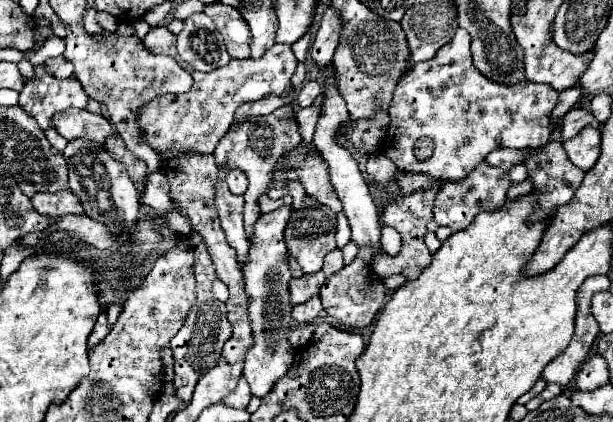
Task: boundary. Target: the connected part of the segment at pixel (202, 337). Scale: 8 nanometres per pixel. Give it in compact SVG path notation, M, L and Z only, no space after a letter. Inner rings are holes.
M199 244L195 248L195 280L197 280L197 300L195 304L191 306L181 330L175 334L175 338L171 340L171 350L175 354L175 378L173 378L173 386L175 386L175 392L177 396L183 400L183 402L189 402L191 400L191 394L195 390L195 384L197 380L207 372L211 370L219 356L221 356L221 350L223 350L223 344L229 340L231 336L231 324L227 320L227 308L223 302L219 302L215 296L213 296L213 280L217 278L217 272L215 272L215 266L213 266L213 260L207 252L207 246L205 244Z

